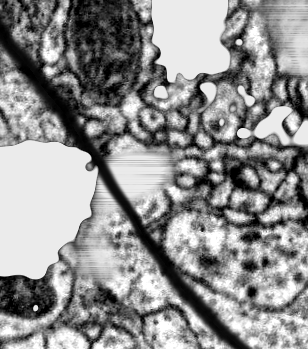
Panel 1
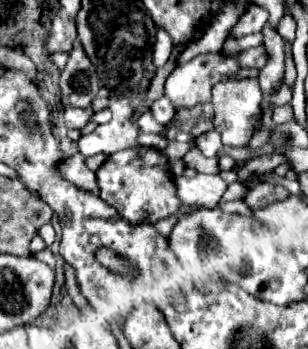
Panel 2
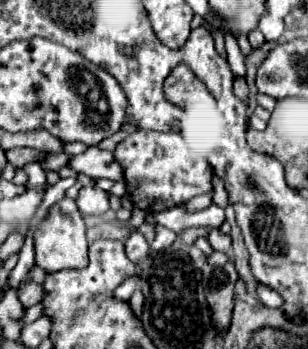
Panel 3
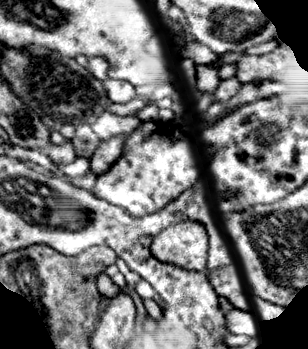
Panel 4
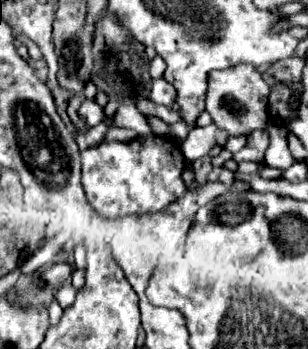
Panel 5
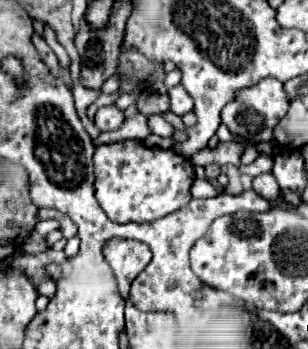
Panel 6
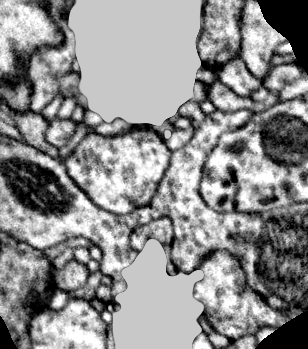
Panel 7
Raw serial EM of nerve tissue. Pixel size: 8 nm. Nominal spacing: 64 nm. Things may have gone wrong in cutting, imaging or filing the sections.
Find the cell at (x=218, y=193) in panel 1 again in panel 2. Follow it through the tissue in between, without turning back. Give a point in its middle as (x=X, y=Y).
(x=238, y=190)

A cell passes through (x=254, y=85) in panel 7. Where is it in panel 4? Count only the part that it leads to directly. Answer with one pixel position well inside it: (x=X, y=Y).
(x=208, y=79)

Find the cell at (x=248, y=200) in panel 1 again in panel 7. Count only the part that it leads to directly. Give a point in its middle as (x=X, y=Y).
(x=279, y=77)

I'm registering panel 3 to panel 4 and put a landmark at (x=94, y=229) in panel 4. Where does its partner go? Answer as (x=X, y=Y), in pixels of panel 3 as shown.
(x=243, y=165)

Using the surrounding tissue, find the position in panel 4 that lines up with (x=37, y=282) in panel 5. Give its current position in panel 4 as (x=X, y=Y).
(x=113, y=323)

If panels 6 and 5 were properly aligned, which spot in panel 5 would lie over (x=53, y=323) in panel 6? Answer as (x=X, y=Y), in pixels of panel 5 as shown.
(x=68, y=325)

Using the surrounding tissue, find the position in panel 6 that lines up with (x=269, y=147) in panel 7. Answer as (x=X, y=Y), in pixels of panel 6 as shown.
(x=276, y=247)

